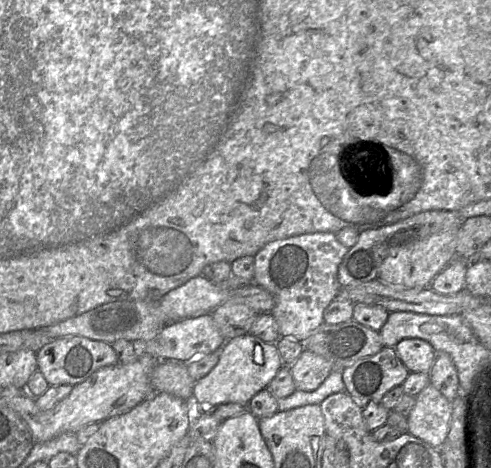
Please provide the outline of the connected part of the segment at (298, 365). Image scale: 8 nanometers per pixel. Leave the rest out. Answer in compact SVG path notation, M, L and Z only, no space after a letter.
M304 349L290 365L296 390L313 391L318 388L334 369L326 358Z

